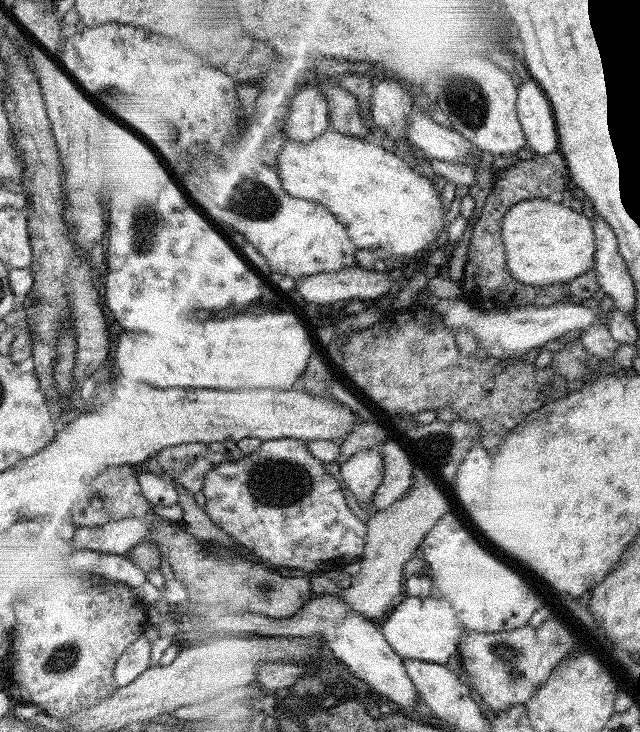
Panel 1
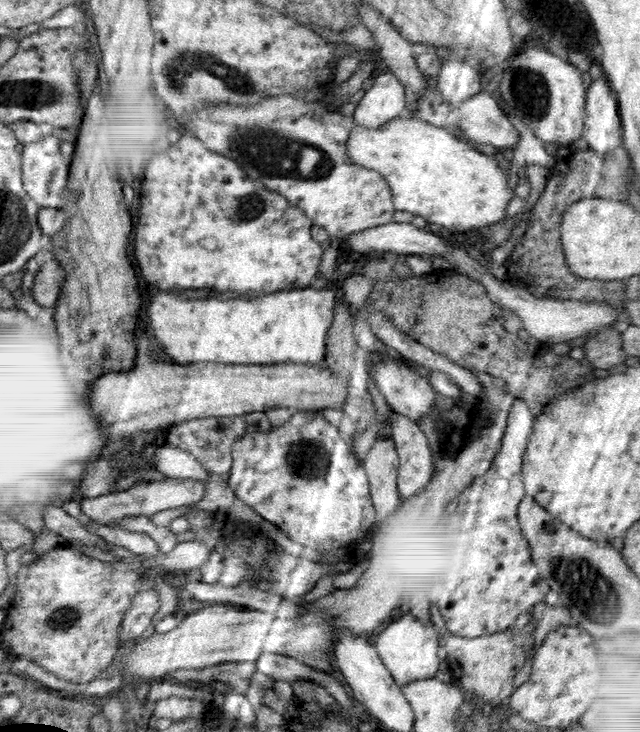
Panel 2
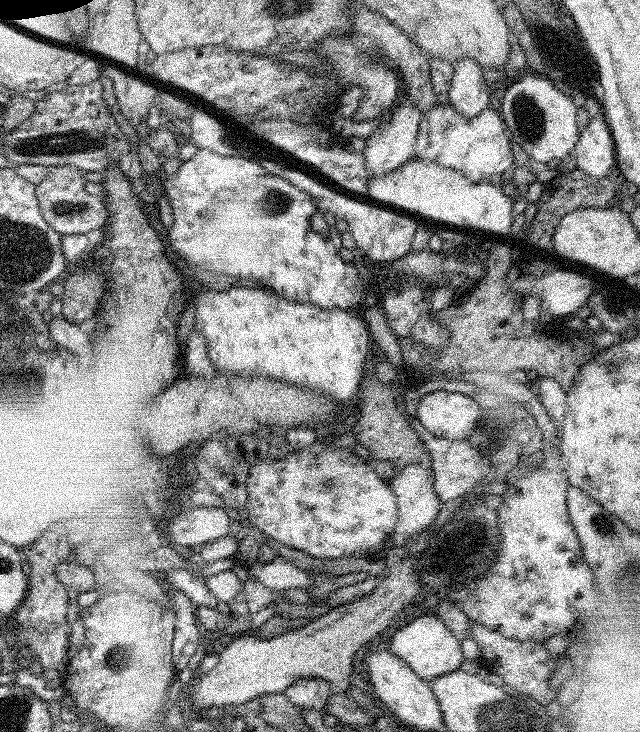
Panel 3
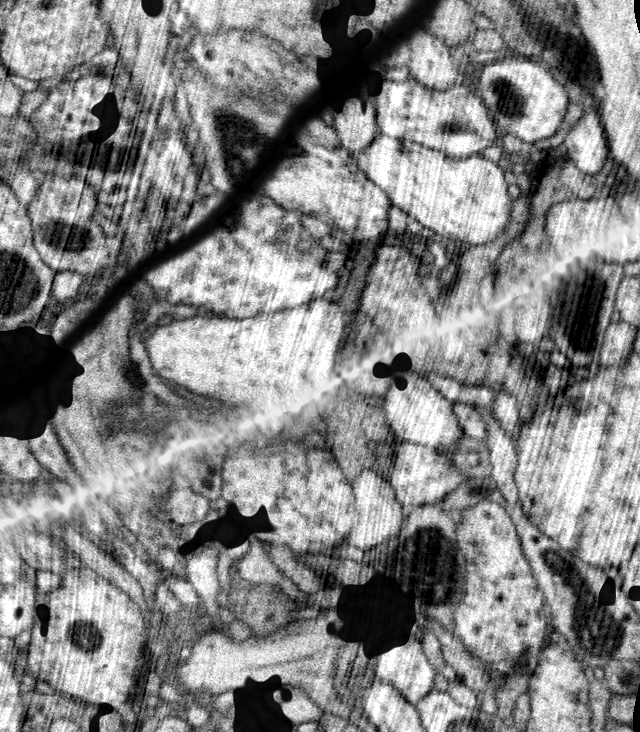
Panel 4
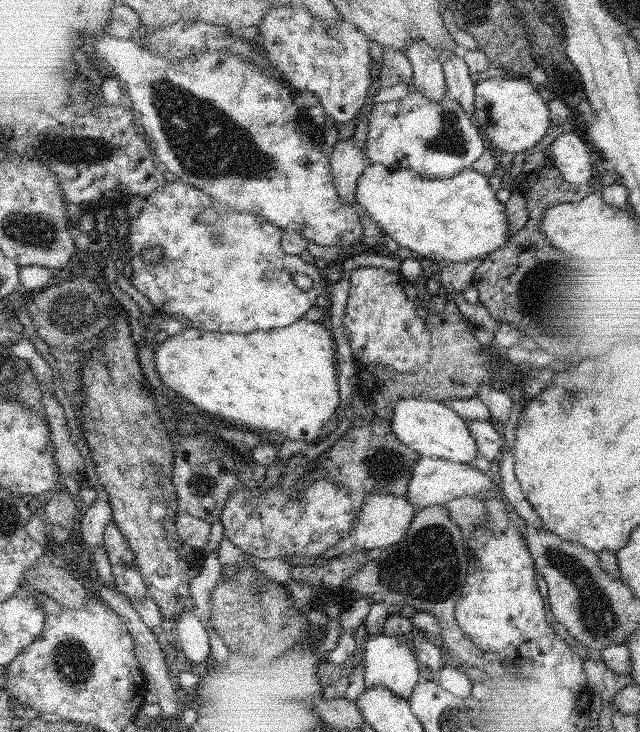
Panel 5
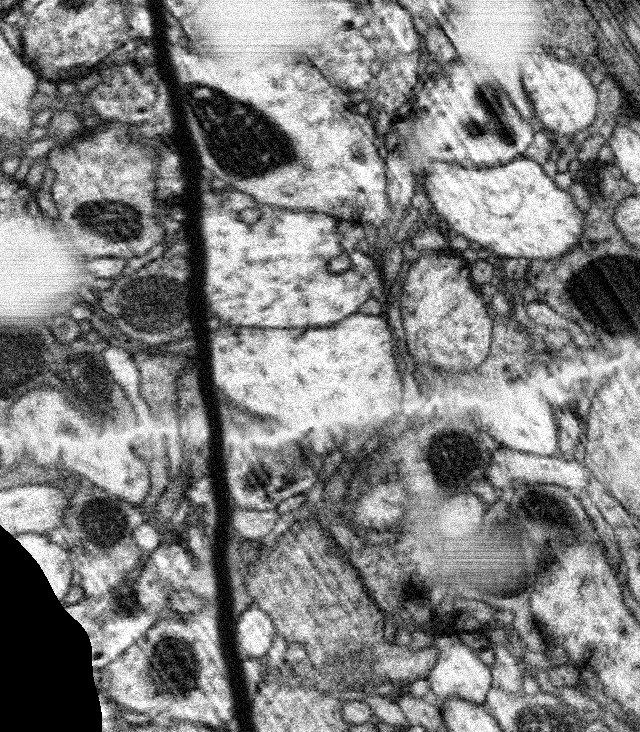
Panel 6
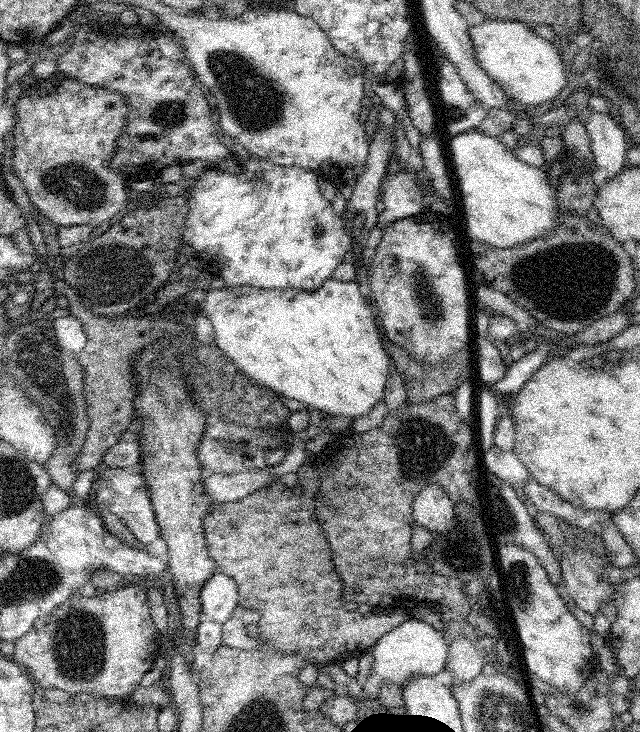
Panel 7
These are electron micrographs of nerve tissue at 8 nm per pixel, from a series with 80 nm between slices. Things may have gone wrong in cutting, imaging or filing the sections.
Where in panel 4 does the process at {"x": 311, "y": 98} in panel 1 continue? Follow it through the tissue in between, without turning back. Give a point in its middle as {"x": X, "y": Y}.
{"x": 358, "y": 123}

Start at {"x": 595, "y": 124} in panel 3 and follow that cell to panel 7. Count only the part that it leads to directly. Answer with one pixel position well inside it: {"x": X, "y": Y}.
{"x": 607, "y": 141}

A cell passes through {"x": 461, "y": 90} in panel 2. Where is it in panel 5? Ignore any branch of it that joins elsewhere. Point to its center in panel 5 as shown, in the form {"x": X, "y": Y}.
{"x": 428, "y": 80}

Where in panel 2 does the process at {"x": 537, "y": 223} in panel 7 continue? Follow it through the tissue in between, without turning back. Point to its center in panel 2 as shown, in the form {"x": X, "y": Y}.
{"x": 436, "y": 177}

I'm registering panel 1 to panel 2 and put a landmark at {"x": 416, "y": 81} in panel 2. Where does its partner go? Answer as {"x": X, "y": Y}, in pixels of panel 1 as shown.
{"x": 341, "y": 96}

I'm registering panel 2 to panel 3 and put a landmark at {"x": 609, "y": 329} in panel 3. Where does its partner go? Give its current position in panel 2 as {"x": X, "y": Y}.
{"x": 589, "y": 364}

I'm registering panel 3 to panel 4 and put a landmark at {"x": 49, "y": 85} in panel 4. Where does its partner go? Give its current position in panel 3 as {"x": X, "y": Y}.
{"x": 45, "y": 95}

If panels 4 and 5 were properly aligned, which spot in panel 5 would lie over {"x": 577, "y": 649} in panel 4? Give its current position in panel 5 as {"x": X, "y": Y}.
{"x": 577, "y": 639}

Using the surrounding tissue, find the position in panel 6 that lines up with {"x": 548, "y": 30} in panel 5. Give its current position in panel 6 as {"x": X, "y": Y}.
{"x": 594, "y": 7}

